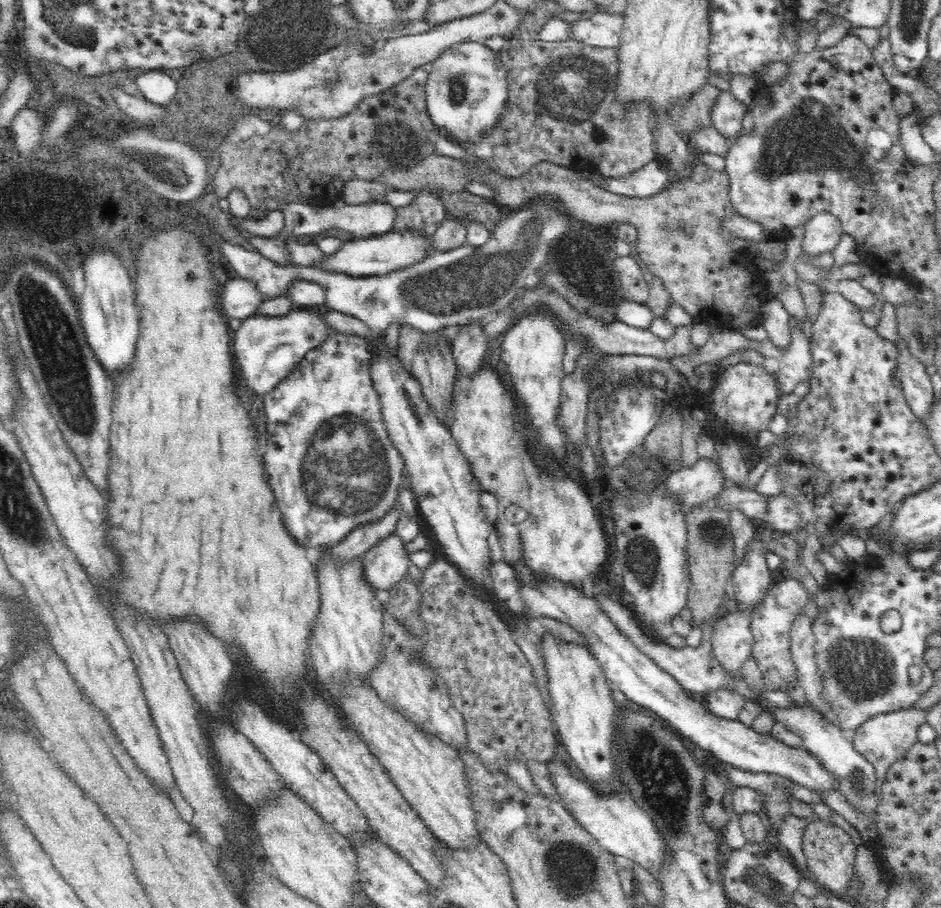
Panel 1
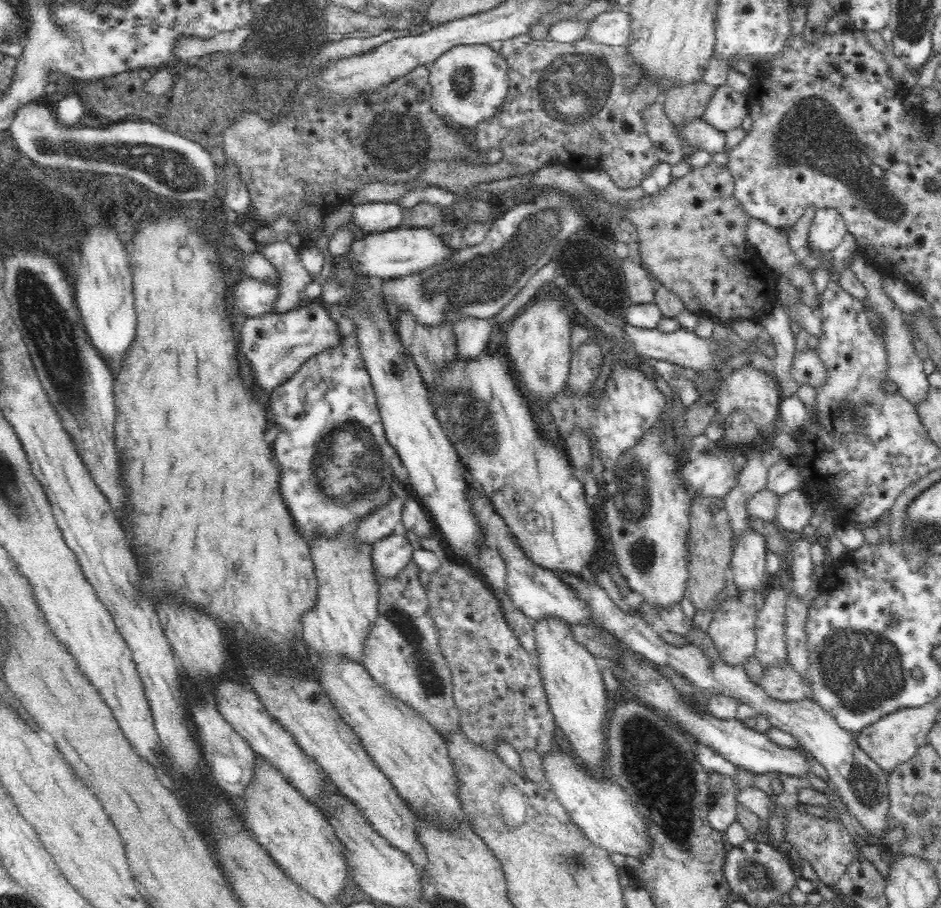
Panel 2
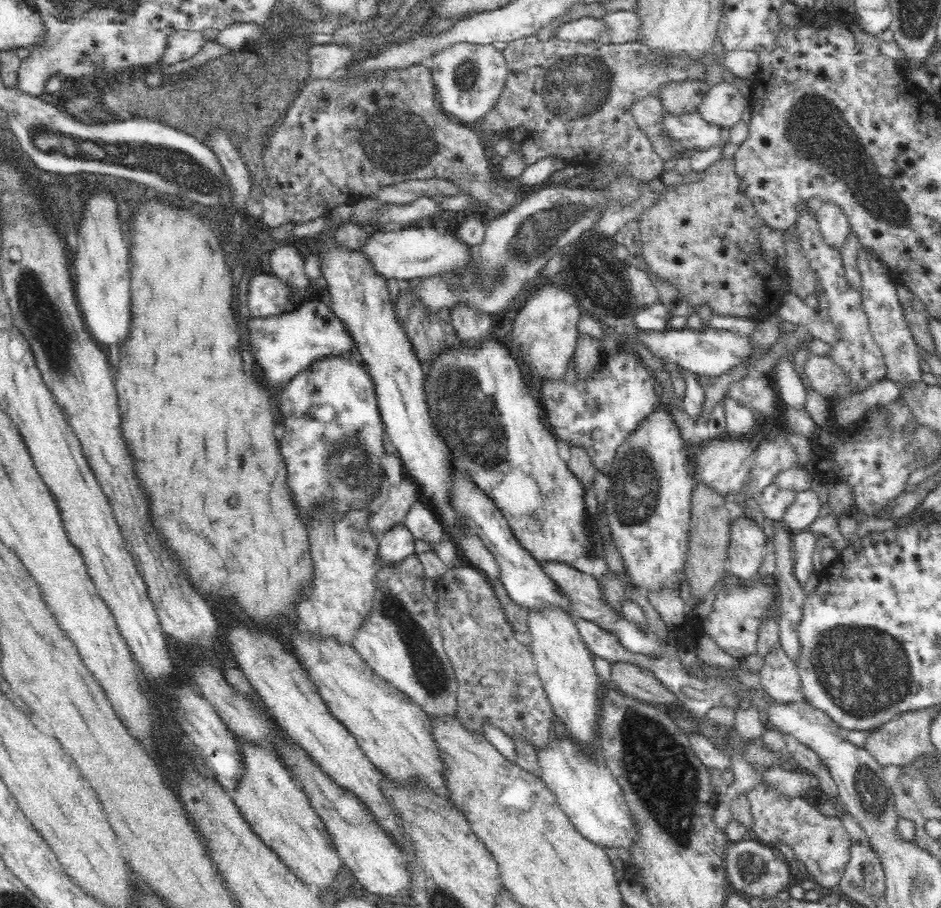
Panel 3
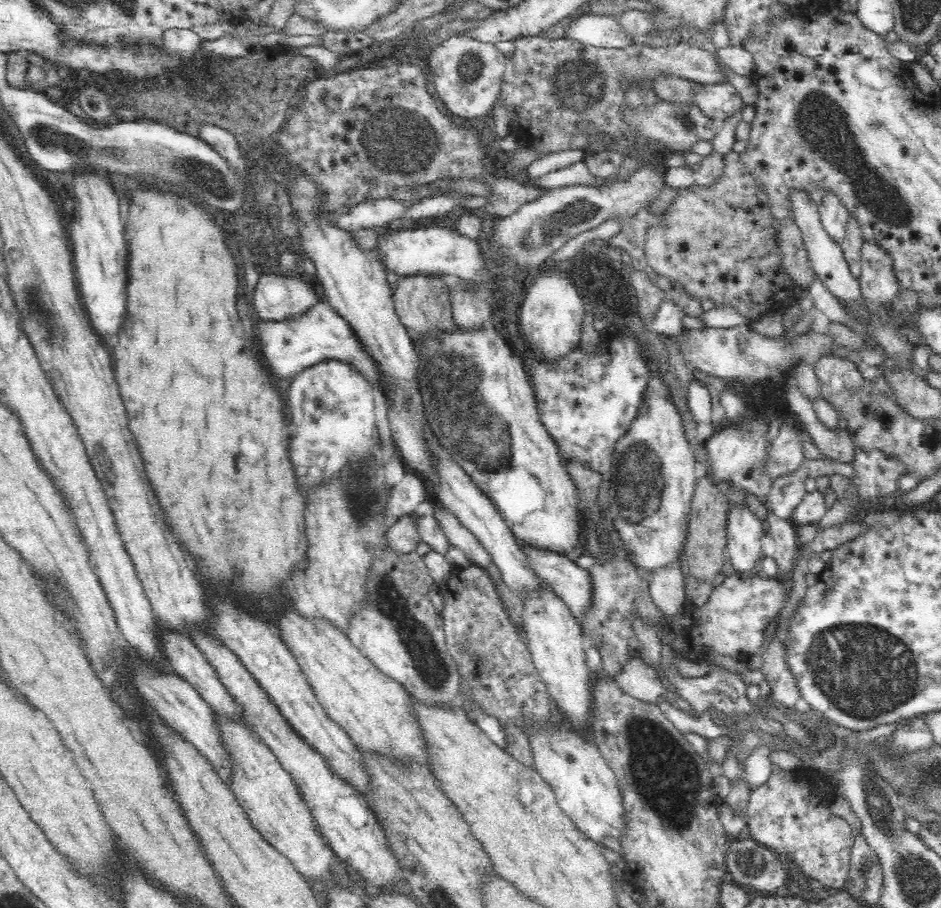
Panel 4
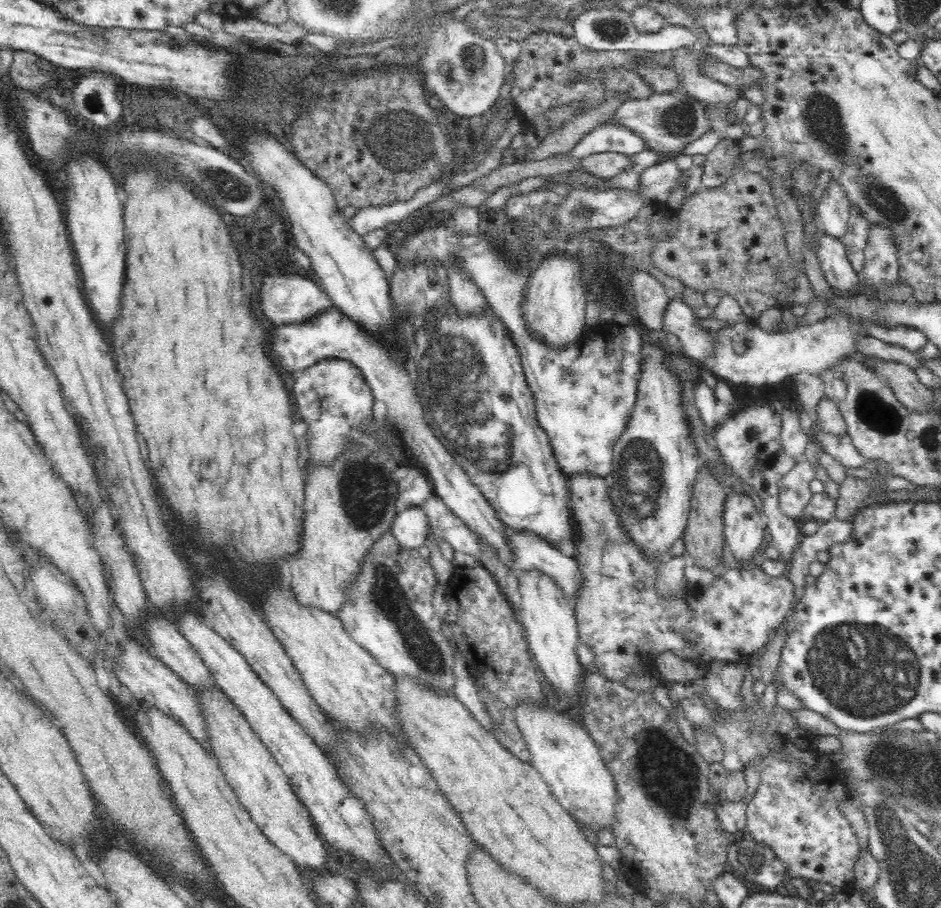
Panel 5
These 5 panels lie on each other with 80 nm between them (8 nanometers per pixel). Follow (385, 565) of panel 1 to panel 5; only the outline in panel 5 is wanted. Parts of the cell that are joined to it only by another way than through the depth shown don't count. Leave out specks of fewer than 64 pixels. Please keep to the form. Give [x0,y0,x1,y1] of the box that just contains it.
[391,504,429,548]

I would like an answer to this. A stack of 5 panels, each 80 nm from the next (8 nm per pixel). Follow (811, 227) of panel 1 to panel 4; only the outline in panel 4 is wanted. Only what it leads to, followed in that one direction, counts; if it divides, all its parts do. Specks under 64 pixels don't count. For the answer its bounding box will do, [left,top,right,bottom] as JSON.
[819,186,851,243]

